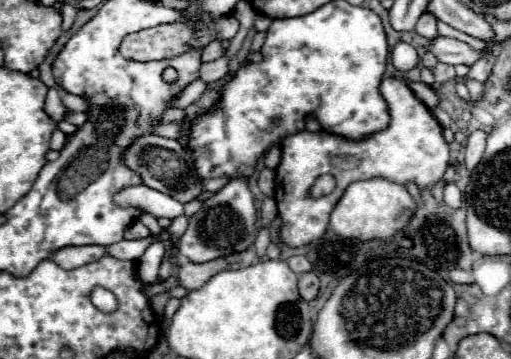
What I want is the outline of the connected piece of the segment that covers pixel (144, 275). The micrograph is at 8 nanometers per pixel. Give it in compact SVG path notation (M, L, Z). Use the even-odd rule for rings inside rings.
M153 242L145 254L139 258L137 262L137 276L141 280L145 280L145 284L153 284L159 276L159 266L163 262L163 256L165 256L165 250L163 250L163 244L161 242Z

